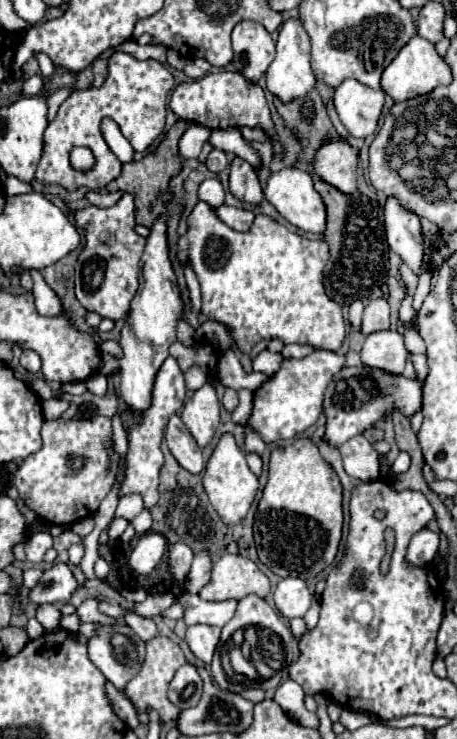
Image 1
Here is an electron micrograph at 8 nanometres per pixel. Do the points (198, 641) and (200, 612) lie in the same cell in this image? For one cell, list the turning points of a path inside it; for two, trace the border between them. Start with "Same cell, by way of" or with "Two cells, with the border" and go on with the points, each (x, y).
Two cells, with the border (188, 627), (197, 624), (208, 624), (209, 626), (222, 627)

